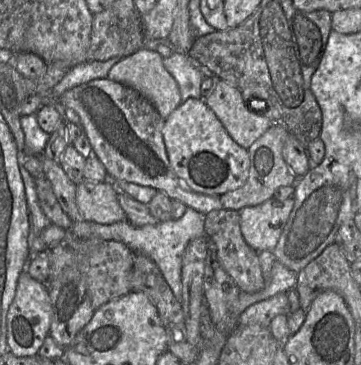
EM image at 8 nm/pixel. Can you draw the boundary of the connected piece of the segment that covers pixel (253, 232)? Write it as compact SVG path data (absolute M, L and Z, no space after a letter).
M272 197L261 204L247 206L239 210L240 229L246 243L256 252L272 251L294 207L294 202L294 197L282 201Z

